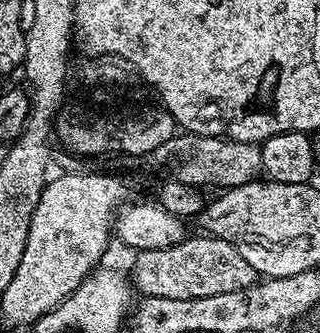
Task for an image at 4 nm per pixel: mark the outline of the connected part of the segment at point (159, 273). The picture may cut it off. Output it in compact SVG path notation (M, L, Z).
M202 236L175 242L164 250L141 250L134 256L133 282L140 295L169 300L197 300L197 296L217 296L220 292L237 292L255 285L253 264L220 238Z

